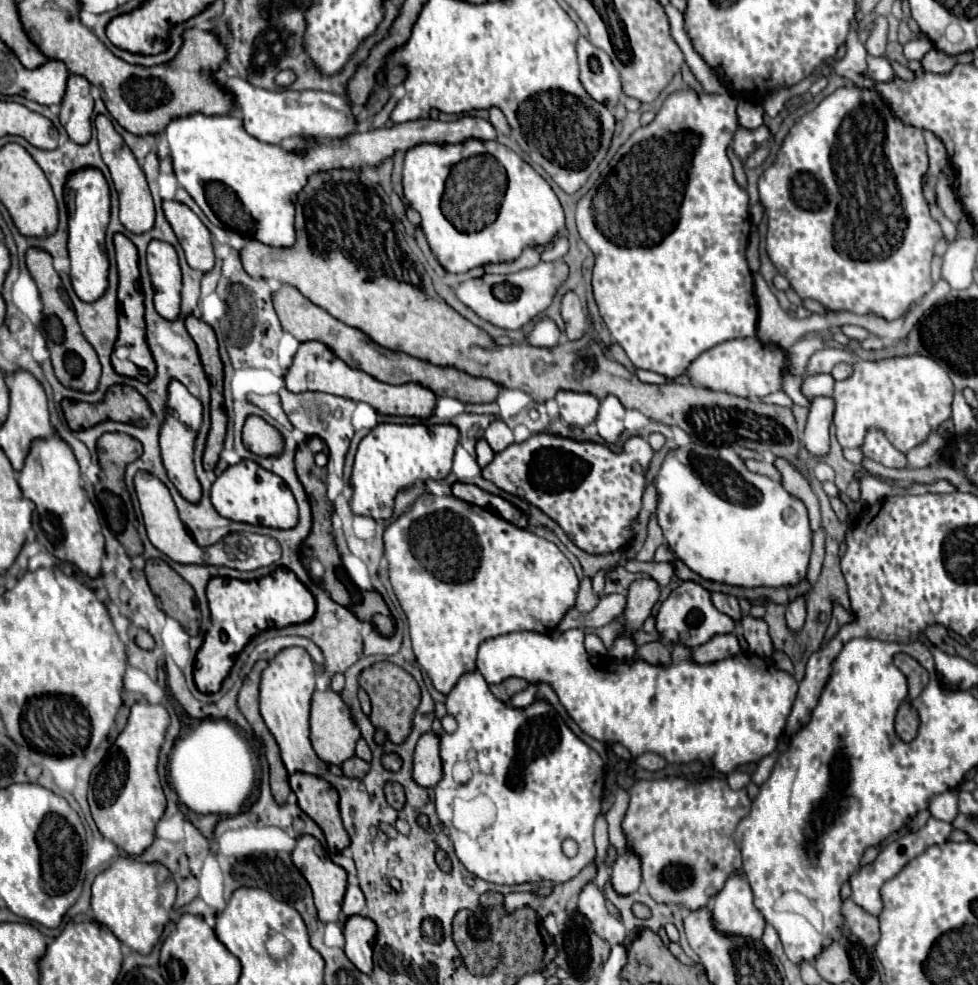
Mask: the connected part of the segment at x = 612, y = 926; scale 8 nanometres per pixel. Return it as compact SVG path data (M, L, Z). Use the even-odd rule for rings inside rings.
M588 883L584 887L584 891L580 893L576 911L590 921L594 933L600 939L604 939L606 943L616 945L616 943L624 941L624 937L626 937L624 925L614 915L610 915L610 911L606 909L606 903L604 903L604 895L600 893L600 889L594 883Z

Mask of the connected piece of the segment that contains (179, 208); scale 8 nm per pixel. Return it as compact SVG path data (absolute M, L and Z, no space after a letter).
M164 201L164 213L186 253L188 265L200 273L212 271L216 257L212 249L212 233L206 225L178 201Z

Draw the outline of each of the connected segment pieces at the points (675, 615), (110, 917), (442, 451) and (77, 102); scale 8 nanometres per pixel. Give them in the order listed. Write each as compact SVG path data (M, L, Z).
M684 581L678 589L670 593L670 597L662 603L658 615L656 615L656 631L660 637L672 641L672 643L682 643L686 647L698 647L710 641L714 635L722 633L732 633L734 631L734 621L728 615L722 615L710 597L710 591L706 591L702 585L694 581Z
M118 857L108 869L98 873L94 883L92 883L92 899L90 899L94 919L98 923L106 925L132 951L138 951L144 955L152 951L154 943L162 935L174 901L176 901L176 883L174 883L168 867L164 863L140 863L132 857Z
M376 425L358 445L352 469L352 499L350 509L354 515L386 521L392 517L394 499L402 489L412 487L416 481L442 481L452 469L454 449L458 445L458 429L454 425Z
M80 75L68 79L68 89L60 105L60 123L68 131L70 139L78 145L86 145L92 133L92 111L94 99L90 93L90 83Z

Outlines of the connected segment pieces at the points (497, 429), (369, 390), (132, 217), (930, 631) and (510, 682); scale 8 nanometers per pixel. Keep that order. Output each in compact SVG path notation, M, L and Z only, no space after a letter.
M496 419L494 423L490 423L490 427L486 429L484 439L488 441L488 445L492 447L494 453L500 453L500 451L504 451L508 445L514 443L512 431L510 431L510 429L506 427L506 423L500 421L500 419Z
M306 341L300 345L288 373L286 373L286 387L292 393L304 393L304 391L322 391L338 397L346 397L352 401L364 401L372 405L378 413L384 415L406 415L406 417L418 417L418 419L428 419L434 409L438 397L416 383L406 383L406 385L388 385L382 383L370 375L366 375L360 369L348 367L342 359L326 359L326 347L320 341Z
M104 115L96 117L96 131L98 131L98 139L100 139L100 151L102 151L102 159L104 163L110 167L112 173L112 181L114 187L118 191L118 199L120 199L120 221L122 225L130 231L130 233L146 233L154 227L154 219L156 219L156 209L154 209L154 201L152 201L152 193L146 181L146 175L142 171L142 167L138 165L134 153L130 151L130 147L124 143L124 139L116 133L112 121Z
M932 625L932 627L926 629L926 637L928 637L928 641L930 641L932 645L940 647L942 641L944 641L944 637L946 637L946 629L944 629L942 625Z
M510 677L510 679L506 679L506 681L498 683L498 685L492 685L490 689L492 689L492 693L494 693L500 701L506 701L506 699L514 697L516 693L524 691L526 687L528 687L528 681L518 679L518 677Z

